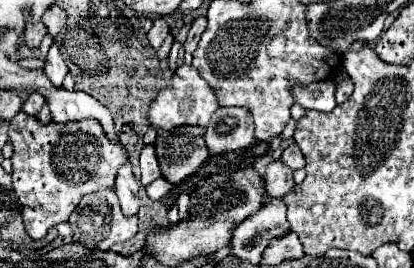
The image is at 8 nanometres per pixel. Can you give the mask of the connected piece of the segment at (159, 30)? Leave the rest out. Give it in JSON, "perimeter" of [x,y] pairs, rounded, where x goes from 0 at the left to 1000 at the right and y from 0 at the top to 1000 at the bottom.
{"perimeter":[[[382,63],[382,71],[372,78],[372,93],[367,93],[367,108],[357,116],[357,153],[362,153],[362,168],[382,190],[382,183],[391,175],[396,146],[406,138],[406,123],[411,123],[411,101],[406,101],[401,71],[396,71],[396,63]]]}

